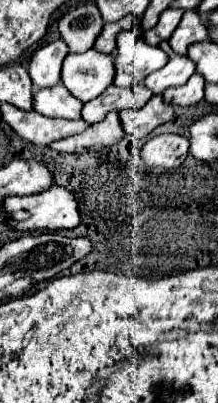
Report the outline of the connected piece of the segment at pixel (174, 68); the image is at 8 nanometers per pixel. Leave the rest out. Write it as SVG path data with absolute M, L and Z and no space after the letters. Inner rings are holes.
M168 41L160 43L160 47L170 55L170 61L162 69L154 71L144 79L144 85L150 87L154 93L164 93L168 87L184 85L196 71L196 65L192 63L192 59L188 59L186 55L176 55L176 51L170 49Z

